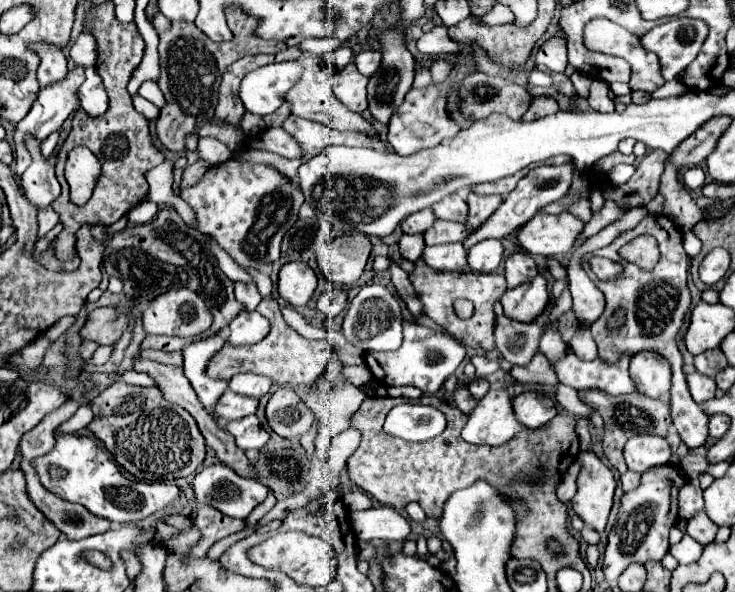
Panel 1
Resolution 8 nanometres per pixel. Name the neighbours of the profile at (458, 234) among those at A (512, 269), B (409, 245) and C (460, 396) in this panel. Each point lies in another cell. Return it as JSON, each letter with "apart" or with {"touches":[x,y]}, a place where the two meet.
{"A":"apart","B":{"touches":[424,240]},"C":"apart"}

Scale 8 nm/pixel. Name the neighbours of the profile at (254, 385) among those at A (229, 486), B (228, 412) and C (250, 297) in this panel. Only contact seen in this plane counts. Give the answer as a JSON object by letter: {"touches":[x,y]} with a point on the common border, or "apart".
{"A":"apart","B":{"touches":[235,392]},"C":"apart"}

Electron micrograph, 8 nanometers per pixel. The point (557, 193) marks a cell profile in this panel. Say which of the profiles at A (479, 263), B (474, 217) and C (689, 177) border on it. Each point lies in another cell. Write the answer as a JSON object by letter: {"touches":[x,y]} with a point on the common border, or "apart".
{"A":{"touches":[484,240]},"B":{"touches":[488,216]},"C":"apart"}

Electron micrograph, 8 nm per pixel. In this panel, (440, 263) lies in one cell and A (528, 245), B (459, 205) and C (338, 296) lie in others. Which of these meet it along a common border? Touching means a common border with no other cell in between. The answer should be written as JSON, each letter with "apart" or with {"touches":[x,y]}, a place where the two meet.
{"A":"apart","B":"apart","C":"apart"}

